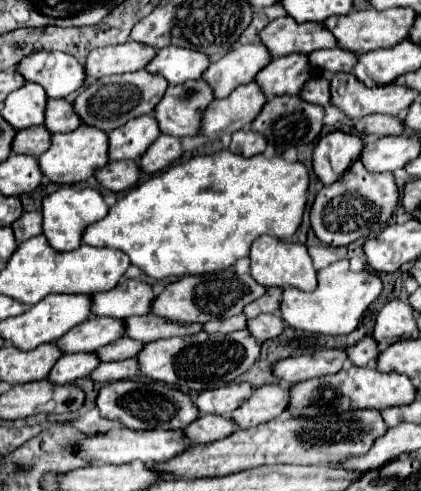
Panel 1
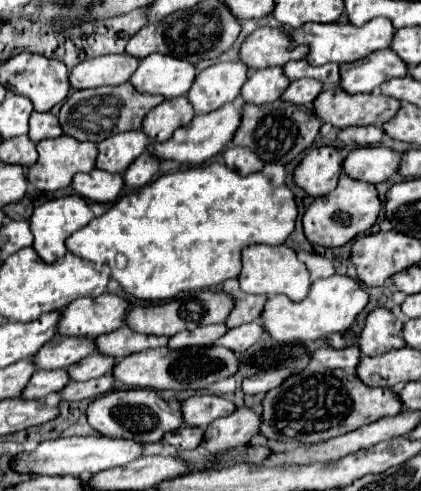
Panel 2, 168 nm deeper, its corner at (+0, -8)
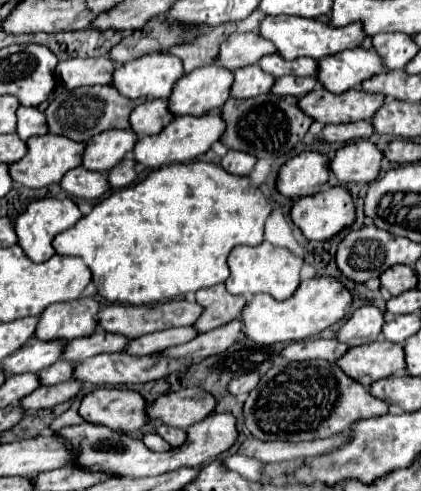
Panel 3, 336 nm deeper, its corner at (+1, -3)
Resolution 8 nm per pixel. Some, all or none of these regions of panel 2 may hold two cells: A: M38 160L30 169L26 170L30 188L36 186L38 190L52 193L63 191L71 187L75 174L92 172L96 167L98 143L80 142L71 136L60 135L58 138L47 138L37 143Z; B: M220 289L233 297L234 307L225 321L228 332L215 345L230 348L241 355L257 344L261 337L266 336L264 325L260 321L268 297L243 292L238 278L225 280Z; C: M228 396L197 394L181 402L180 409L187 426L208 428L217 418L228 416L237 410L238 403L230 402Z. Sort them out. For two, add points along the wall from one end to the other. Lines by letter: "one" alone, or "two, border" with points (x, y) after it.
A: one
B: two, border (259, 322), (257, 320), (250, 321), (228, 329)
C: one

